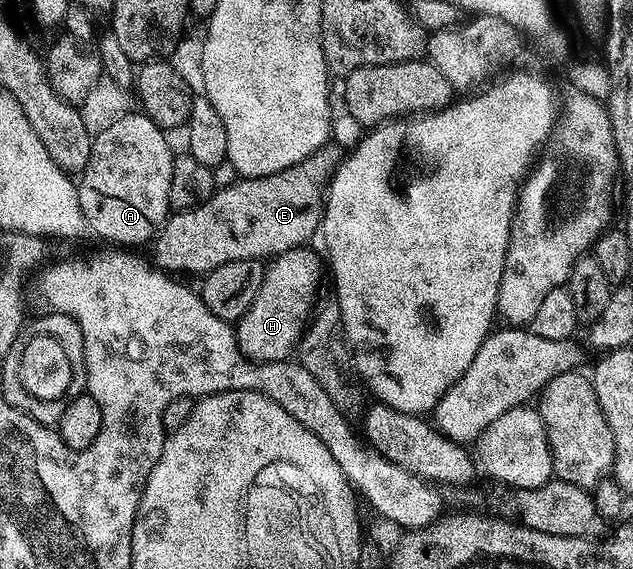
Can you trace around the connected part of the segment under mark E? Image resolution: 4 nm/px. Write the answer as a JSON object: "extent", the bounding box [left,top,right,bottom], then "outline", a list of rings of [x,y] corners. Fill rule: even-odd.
{"extent":[155,142,342,274],"outline":[[[335,142],[323,144],[318,150],[314,150],[314,154],[310,154],[306,158],[302,158],[302,162],[298,162],[294,166],[290,166],[286,170],[278,170],[269,176],[253,176],[251,178],[240,178],[230,185],[228,188],[221,188],[212,193],[210,199],[205,200],[203,204],[198,204],[194,208],[185,208],[177,211],[175,214],[169,215],[162,231],[159,233],[156,244],[155,263],[159,265],[163,271],[169,274],[180,274],[176,272],[200,272],[199,274],[207,274],[213,272],[219,264],[225,264],[231,260],[258,260],[263,261],[265,258],[280,256],[283,252],[289,252],[292,248],[298,248],[309,243],[308,239],[312,235],[319,233],[322,228],[324,219],[324,201],[328,191],[329,184],[332,183],[332,176],[336,172],[336,167],[342,163],[342,151]]]}

